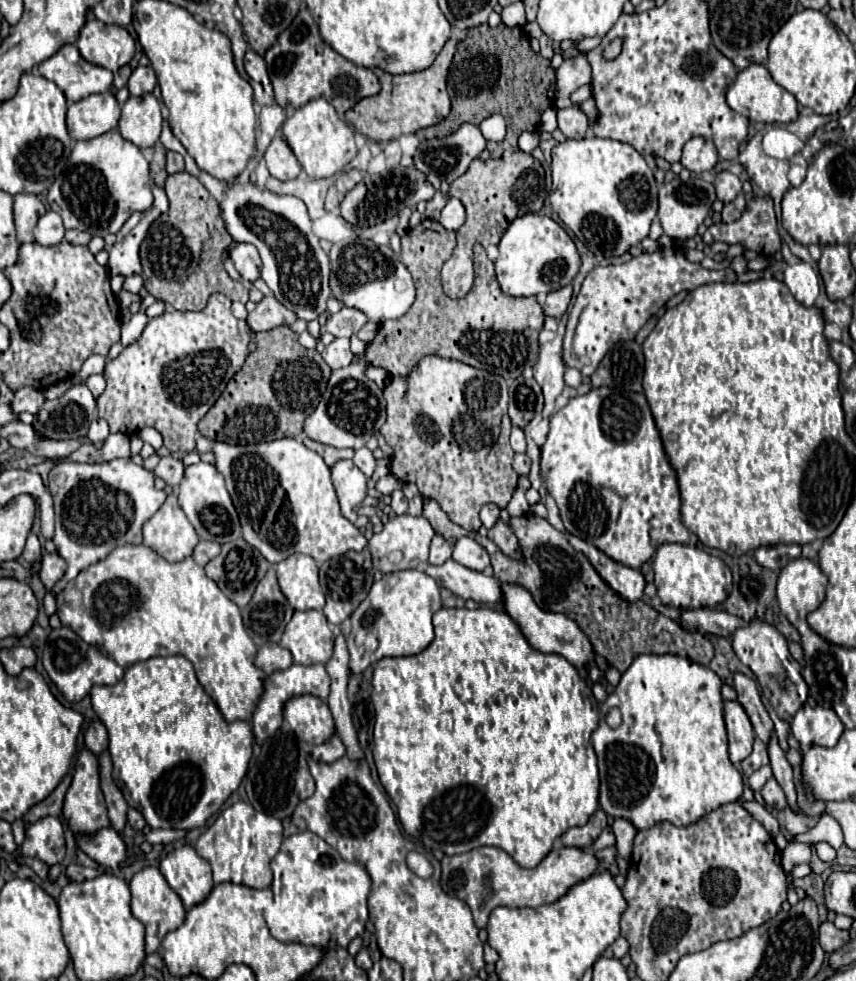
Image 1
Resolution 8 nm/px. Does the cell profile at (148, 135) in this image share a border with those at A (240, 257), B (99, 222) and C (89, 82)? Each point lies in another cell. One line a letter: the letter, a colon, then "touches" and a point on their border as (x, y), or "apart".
A: apart
B: touches (129, 141)
C: apart

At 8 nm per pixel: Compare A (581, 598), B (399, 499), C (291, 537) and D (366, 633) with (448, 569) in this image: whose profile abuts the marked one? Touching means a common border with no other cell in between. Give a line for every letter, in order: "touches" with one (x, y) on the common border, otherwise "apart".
A: touches (494, 577)
B: apart
C: apart
D: touches (431, 577)

